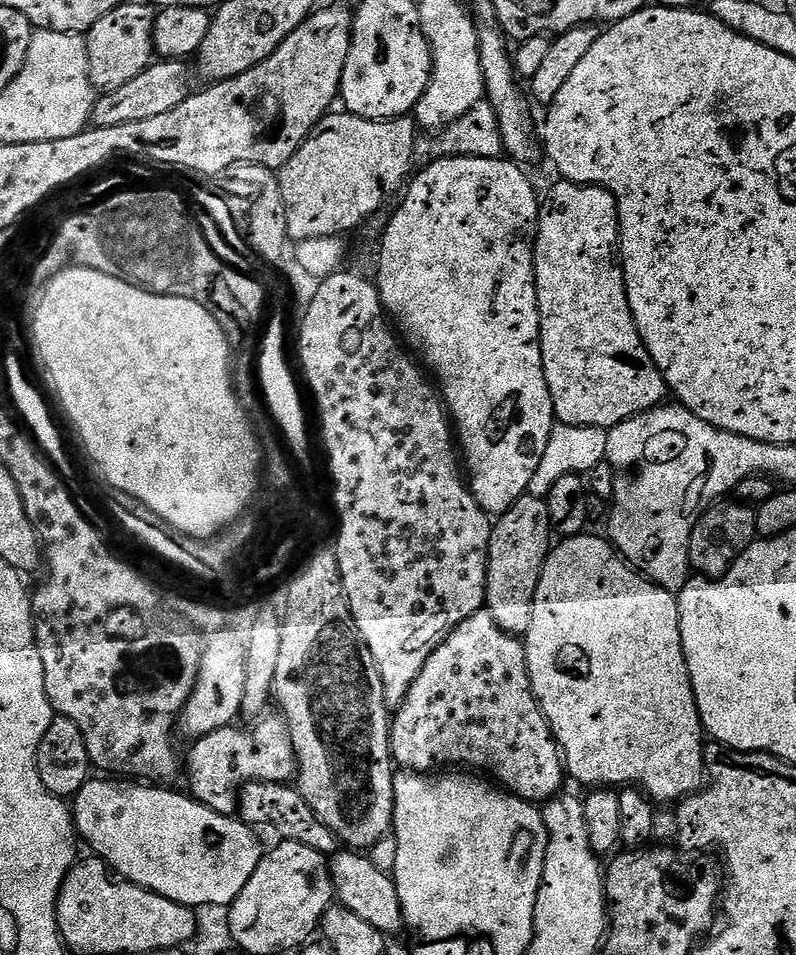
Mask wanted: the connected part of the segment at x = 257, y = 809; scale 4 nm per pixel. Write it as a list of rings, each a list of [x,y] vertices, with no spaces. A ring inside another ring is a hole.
[[[250,782],[243,785],[238,793],[238,816],[244,823],[251,824],[257,829],[273,828],[280,840],[310,846],[310,850],[318,850],[326,858],[341,851],[342,848],[334,830],[330,830],[330,826],[320,821],[318,814],[310,810],[310,802],[306,802],[300,789],[291,783]]]

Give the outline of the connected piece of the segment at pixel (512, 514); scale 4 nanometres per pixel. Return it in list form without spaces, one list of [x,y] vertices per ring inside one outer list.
[[[527,494],[518,498],[510,510],[499,513],[492,525],[492,537],[488,547],[488,581],[486,582],[486,611],[492,615],[494,622],[511,636],[520,638],[530,630],[530,618],[534,614],[534,594],[538,590],[540,575],[544,562],[550,551],[549,542],[553,534],[547,499]]]

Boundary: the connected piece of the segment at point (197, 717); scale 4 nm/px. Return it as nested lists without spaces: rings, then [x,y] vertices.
[[[230,626],[211,633],[205,639],[202,662],[195,689],[181,712],[178,728],[190,740],[197,740],[206,734],[217,732],[235,723],[241,715],[242,698],[246,683],[247,643]]]

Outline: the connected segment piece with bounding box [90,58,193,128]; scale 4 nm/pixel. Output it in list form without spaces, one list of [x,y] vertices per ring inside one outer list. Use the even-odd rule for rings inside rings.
[[[157,59],[149,64],[138,78],[126,82],[126,86],[113,92],[97,95],[92,107],[91,127],[105,128],[106,126],[122,126],[126,122],[143,122],[145,118],[154,118],[174,110],[190,94],[193,87],[192,80],[188,77],[189,65],[183,60]]]

